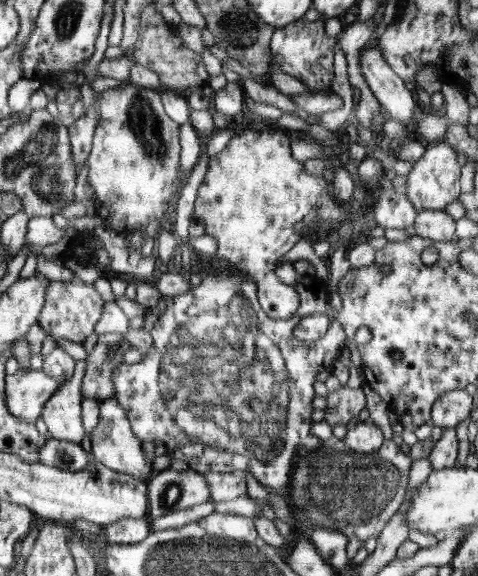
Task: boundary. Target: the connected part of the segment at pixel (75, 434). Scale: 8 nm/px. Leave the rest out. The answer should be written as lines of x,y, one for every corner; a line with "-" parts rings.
85,361
77,362
73,375
60,386
60,389
54,393
53,397
50,397
50,401
46,401
41,417
48,427
48,434
53,439
82,445
82,441
88,437
81,419
82,380
86,364

